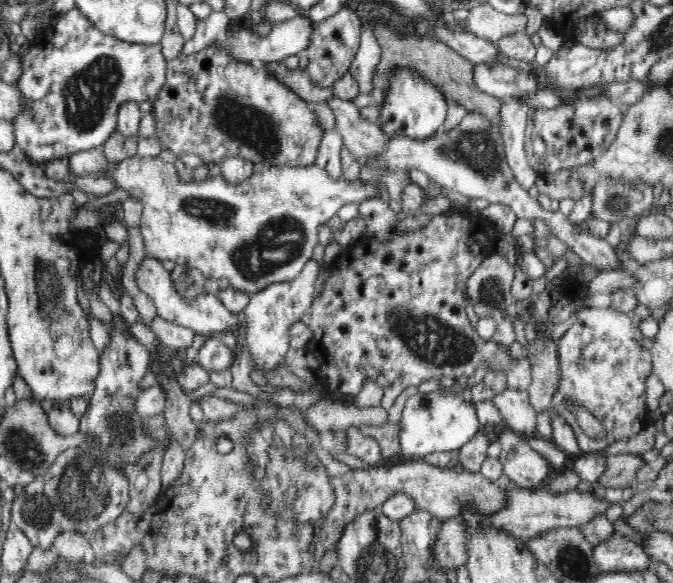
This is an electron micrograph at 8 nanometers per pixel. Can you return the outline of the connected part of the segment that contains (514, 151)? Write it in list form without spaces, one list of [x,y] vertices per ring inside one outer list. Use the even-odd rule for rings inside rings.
[[[520,97],[501,99],[500,133],[505,157],[515,179],[527,191],[536,184],[538,172],[528,163],[524,152],[525,132],[529,109]]]

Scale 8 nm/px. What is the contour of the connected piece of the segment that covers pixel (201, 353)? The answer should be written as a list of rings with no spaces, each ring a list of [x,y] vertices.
[[[218,335],[209,336],[197,352],[195,364],[206,371],[222,372],[231,369],[234,356],[234,350],[228,348]]]

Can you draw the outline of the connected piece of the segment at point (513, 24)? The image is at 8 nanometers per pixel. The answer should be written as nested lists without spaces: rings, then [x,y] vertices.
[[[482,2],[469,10],[464,24],[474,36],[497,43],[506,34],[524,32],[526,22],[526,15],[507,15],[496,10],[489,2]]]

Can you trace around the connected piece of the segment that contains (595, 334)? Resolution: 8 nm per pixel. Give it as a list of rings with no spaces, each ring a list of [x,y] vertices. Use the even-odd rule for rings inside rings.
[[[588,304],[579,306],[576,311],[576,322],[557,342],[557,350],[560,356],[559,388],[552,397],[551,410],[556,411],[573,427],[578,439],[580,455],[597,453],[614,444],[617,441],[626,441],[635,438],[645,426],[651,423],[647,415],[646,406],[646,380],[653,369],[651,350],[642,346],[644,336],[639,326],[634,324],[631,314],[609,308],[595,309]],[[565,397],[577,400],[594,416],[600,420],[606,429],[606,437],[603,440],[589,438],[577,425],[573,416],[563,404]]]

